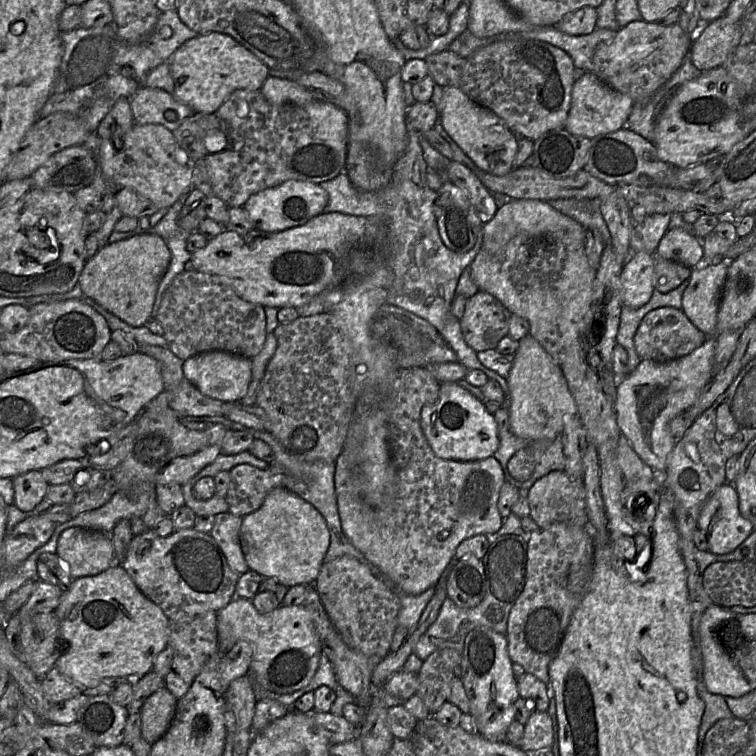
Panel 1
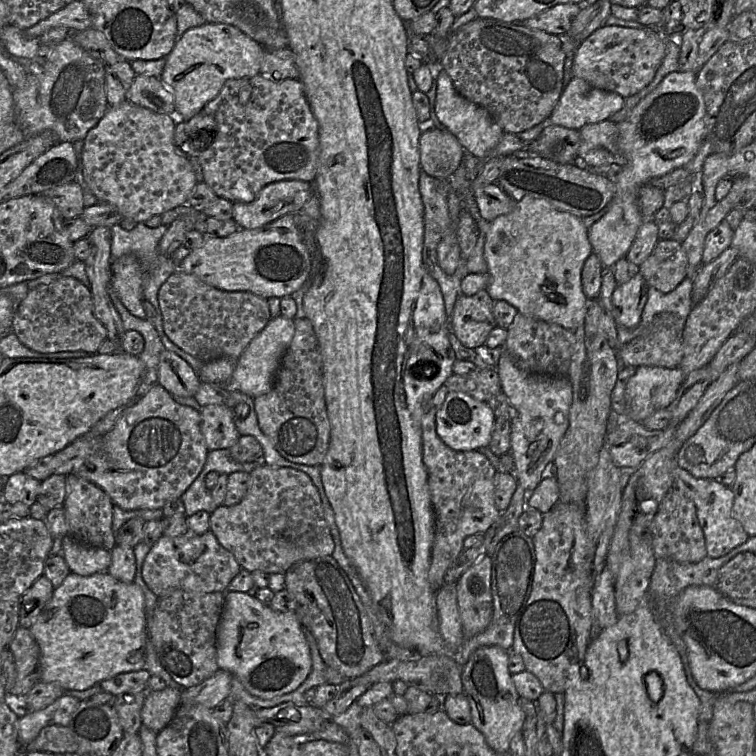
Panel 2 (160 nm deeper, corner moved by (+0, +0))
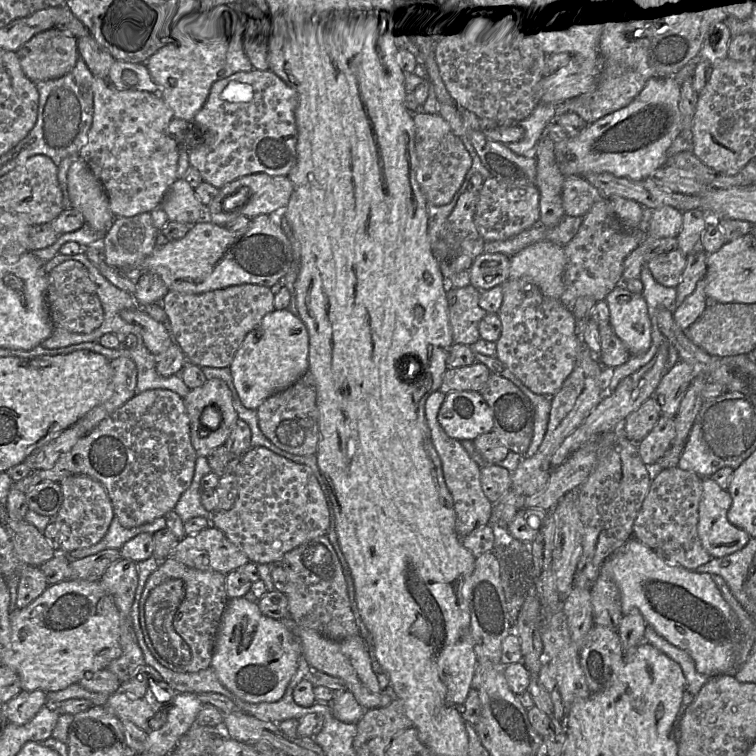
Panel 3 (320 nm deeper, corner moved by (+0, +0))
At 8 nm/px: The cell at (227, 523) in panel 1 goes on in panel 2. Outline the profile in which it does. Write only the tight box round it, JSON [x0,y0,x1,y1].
[209,464,334,574]

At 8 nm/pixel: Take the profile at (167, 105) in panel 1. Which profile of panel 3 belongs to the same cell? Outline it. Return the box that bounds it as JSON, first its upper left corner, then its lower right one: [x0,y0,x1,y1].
[109,61,159,93]

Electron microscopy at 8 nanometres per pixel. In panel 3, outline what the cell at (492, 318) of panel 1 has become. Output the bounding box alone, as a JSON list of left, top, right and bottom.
[447,285,487,344]

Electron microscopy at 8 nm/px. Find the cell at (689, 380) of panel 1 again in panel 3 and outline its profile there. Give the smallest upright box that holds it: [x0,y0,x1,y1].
[698,477,751,558]

